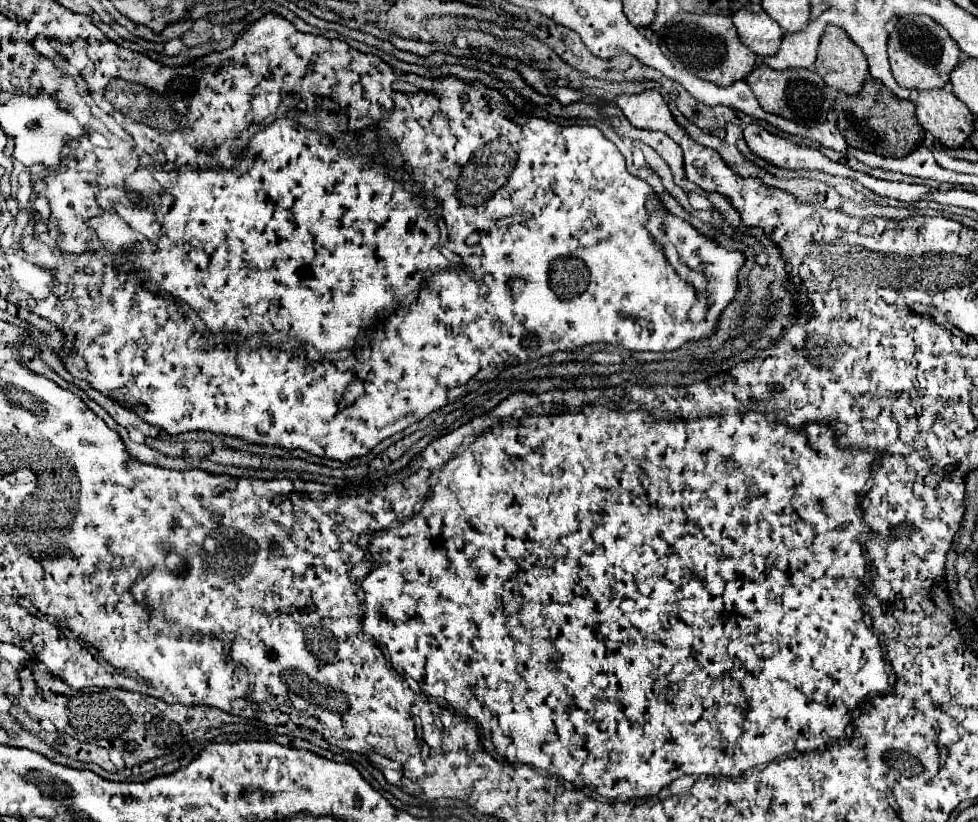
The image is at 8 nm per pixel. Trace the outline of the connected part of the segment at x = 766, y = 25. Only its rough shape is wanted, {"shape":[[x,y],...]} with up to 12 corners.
{"shape":[[747,3],[733,15],[739,39],[761,57],[779,51],[783,31]]}

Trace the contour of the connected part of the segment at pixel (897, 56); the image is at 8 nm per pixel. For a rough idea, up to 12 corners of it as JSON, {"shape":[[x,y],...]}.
{"shape":[[907,15],[889,37],[901,87],[949,83],[957,43],[931,17]]}

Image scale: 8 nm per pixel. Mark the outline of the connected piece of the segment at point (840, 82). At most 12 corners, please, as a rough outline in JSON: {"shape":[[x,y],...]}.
{"shape":[[827,25],[815,71],[829,87],[857,95],[867,59]]}

